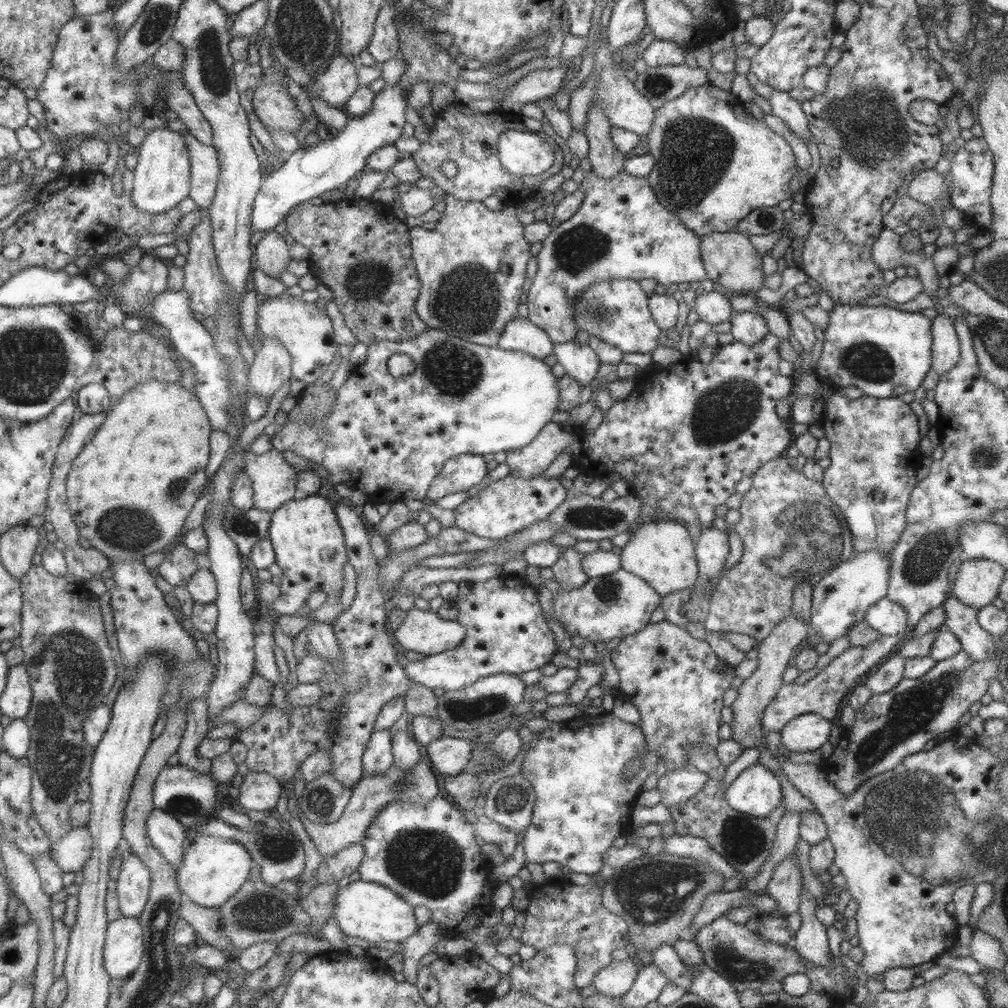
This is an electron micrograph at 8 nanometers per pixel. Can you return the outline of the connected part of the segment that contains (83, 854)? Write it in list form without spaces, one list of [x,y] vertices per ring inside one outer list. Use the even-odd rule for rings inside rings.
[[[73,827],[62,838],[52,844],[51,856],[63,872],[78,873],[90,854],[92,841],[85,827]]]

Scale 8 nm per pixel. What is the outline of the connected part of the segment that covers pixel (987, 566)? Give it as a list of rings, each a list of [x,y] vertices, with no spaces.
[[[963,558],[955,572],[951,596],[976,609],[998,597],[1005,569],[995,561]]]

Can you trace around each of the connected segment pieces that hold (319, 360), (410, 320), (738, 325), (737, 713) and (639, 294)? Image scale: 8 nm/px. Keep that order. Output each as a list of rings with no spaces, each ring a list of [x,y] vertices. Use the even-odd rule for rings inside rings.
[[[281,294],[267,297],[257,310],[257,326],[263,338],[276,339],[291,358],[291,379],[299,380],[306,386],[317,380],[333,361],[338,347],[332,342],[331,319],[325,309],[318,308],[315,302],[306,302],[300,296]]]
[[[350,196],[320,205],[305,201],[284,217],[285,230],[309,250],[309,273],[332,292],[344,323],[367,347],[387,340],[410,340],[427,326],[415,313],[419,279],[411,258],[408,221],[400,221],[385,203]]]
[[[755,310],[733,312],[730,320],[729,333],[735,341],[735,346],[747,347],[761,343],[768,334],[765,319]]]
[[[785,615],[778,624],[771,629],[771,632],[759,643],[757,650],[757,668],[751,673],[751,676],[736,683],[737,696],[730,704],[732,718],[730,722],[731,738],[745,748],[761,748],[766,747],[762,730],[760,729],[760,720],[763,716],[765,706],[773,700],[777,694],[777,690],[784,683],[781,680],[782,672],[787,668],[787,662],[791,656],[795,656],[795,652],[801,645],[801,640],[811,632],[811,628],[804,624],[802,620],[796,616]]]
[[[609,279],[593,281],[573,301],[573,322],[576,332],[585,332],[589,337],[599,338],[623,353],[651,353],[659,344],[660,329],[648,308],[648,296],[639,287],[639,281]]]

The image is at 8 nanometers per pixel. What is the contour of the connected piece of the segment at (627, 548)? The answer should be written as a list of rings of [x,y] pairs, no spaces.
[[[660,519],[641,524],[632,531],[619,556],[621,568],[643,579],[661,597],[691,588],[697,578],[694,535],[675,520]]]

